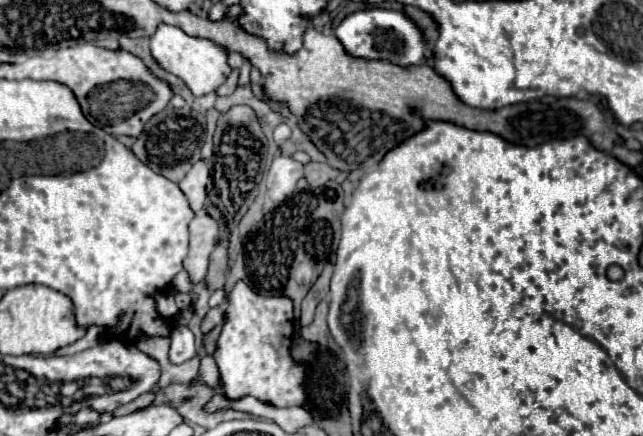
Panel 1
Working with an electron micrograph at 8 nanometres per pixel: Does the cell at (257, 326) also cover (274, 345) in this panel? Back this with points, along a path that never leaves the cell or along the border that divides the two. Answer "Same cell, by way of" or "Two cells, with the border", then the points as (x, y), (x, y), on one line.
Same cell, by way of (271, 330)

